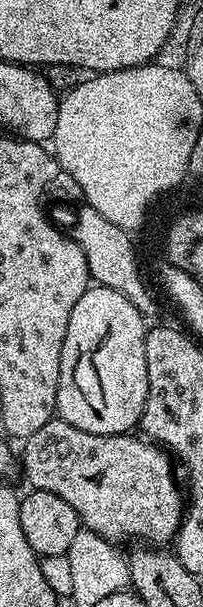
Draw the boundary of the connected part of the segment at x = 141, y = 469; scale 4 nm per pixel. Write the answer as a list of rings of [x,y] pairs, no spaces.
[[[60,418],[49,420],[47,426],[39,426],[39,430],[35,430],[35,434],[31,434],[24,444],[25,453],[21,456],[21,464],[29,479],[28,487],[59,494],[63,502],[75,506],[82,525],[89,531],[110,542],[141,540],[137,542],[149,546],[165,546],[168,540],[170,543],[176,537],[183,519],[183,492],[177,489],[173,481],[174,461],[165,448],[137,434],[96,436]]]

